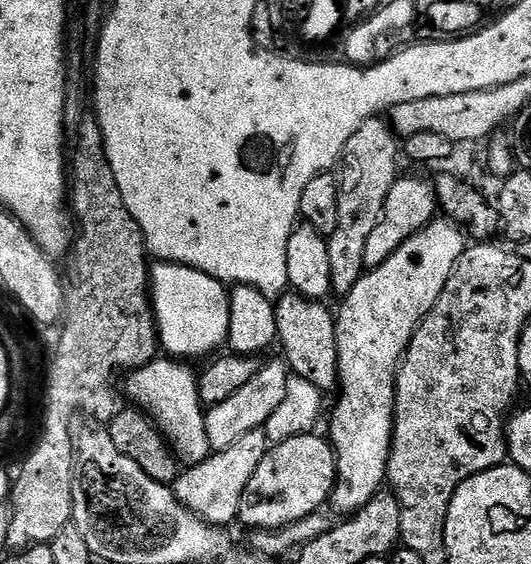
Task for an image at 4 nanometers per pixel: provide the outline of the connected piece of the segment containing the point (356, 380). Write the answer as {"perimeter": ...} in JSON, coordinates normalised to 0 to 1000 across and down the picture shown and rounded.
{"perimeter":[[[819,387],[793,411],[766,422],[725,465],[680,488],[676,500],[669,500],[665,512],[640,534],[642,548],[633,548],[642,704],[627,723],[627,746],[620,752],[616,773],[635,809],[635,853],[627,863],[623,901],[650,908],[642,911],[674,908],[704,876],[719,871],[727,856],[733,794],[740,789],[748,649],[763,631],[793,566],[815,548],[827,521],[834,521],[834,507],[842,507],[842,493],[849,493],[853,473],[878,438],[878,413],[863,399],[844,387]]]}

